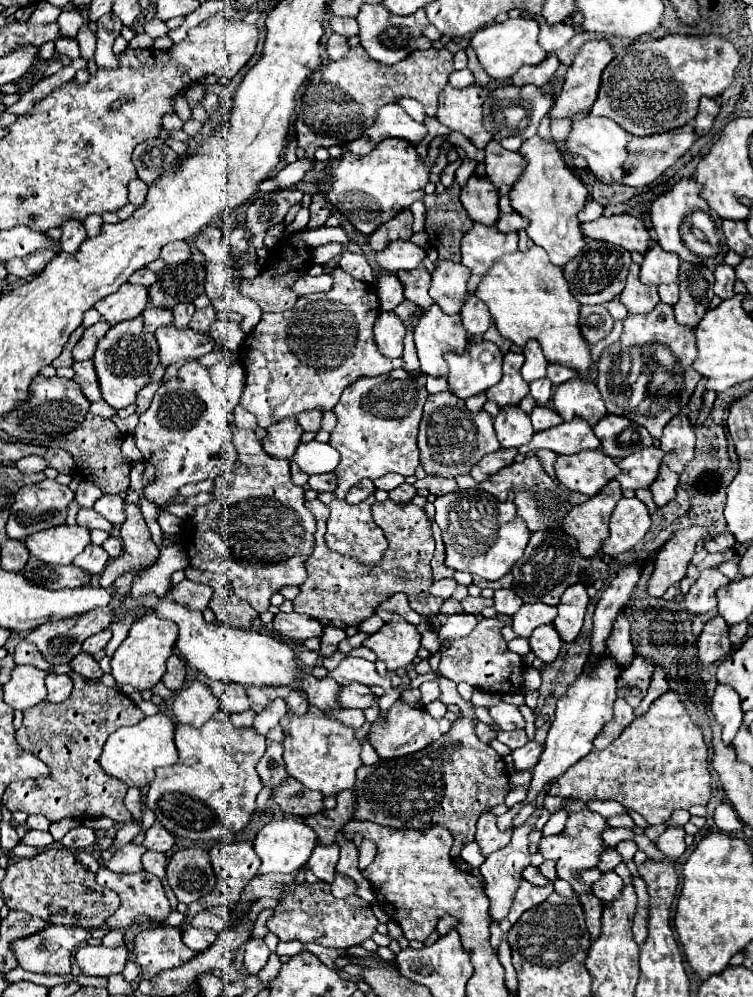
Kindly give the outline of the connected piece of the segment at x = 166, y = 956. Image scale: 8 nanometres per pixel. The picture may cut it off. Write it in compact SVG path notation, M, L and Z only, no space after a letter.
M170 926L144 930L132 942L132 958L148 980L166 968L176 968L184 964L194 956L196 952L192 952L182 942L180 930Z

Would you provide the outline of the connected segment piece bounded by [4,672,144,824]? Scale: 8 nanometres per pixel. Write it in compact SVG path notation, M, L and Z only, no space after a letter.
M74 672L70 676L74 680L74 690L68 700L64 700L62 704L42 702L42 704L36 704L34 708L28 708L26 712L22 712L24 720L22 720L22 726L16 730L16 742L24 750L28 750L36 758L40 758L50 768L50 776L38 778L38 780L18 780L10 783L4 792L6 806L10 808L10 812L22 810L26 814L42 814L50 822L58 822L62 818L92 820L92 818L102 818L102 816L112 818L118 824L130 822L132 814L124 806L124 796L128 792L128 786L122 784L120 780L112 780L110 776L106 776L98 760L100 760L100 754L102 754L102 748L104 748L108 736L112 732L116 732L120 726L138 724L144 718L144 712L138 710L136 704L116 688L106 688L100 682L88 684L86 678L82 678L80 674L74 674Z

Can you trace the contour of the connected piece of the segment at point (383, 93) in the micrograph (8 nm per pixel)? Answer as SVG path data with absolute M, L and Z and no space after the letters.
M362 46L350 48L350 52L336 62L328 62L310 76L310 82L300 98L300 108L296 114L296 140L298 146L306 150L306 158L313 160L309 170L314 169L314 150L332 144L346 146L348 142L362 136L366 128L374 122L374 114L380 106L396 102L398 98L416 98L426 108L428 116L436 114L438 94L442 86L448 84L448 76L454 72L452 54L446 48L416 50L406 60L386 66L372 60Z

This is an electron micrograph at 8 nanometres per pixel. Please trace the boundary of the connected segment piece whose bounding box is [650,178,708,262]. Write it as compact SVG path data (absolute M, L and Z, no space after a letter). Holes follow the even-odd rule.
M682 178L670 192L658 196L652 204L652 226L656 230L656 242L664 250L676 252L682 260L696 260L680 238L680 226L692 210L708 210L706 200L700 196L700 184L694 178ZM674 192L674 194L672 194Z

